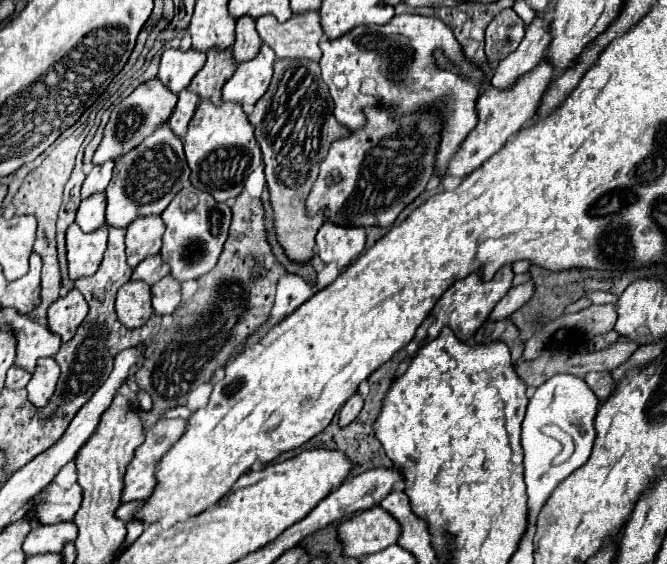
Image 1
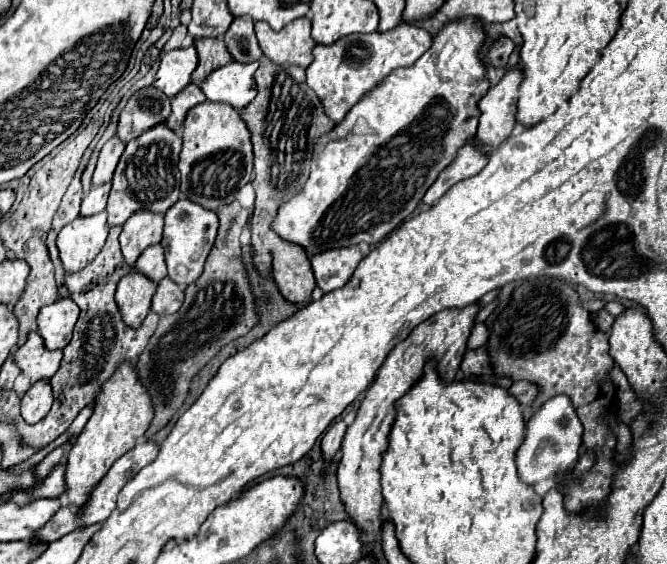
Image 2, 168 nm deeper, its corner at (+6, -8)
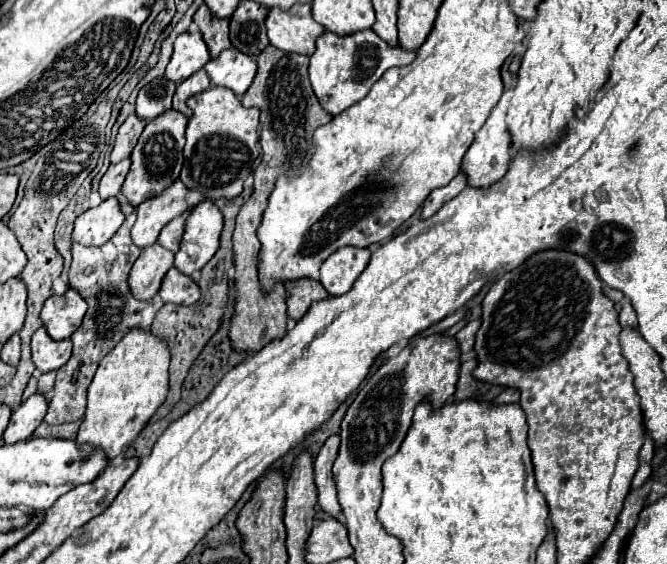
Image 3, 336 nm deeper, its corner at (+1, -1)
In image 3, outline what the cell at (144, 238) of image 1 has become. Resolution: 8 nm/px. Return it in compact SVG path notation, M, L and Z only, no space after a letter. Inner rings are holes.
M177 180L159 196L153 196L137 206L137 222L131 228L131 240L135 242L135 246L143 250L155 244L161 228L189 210L185 194L187 188L183 186L181 180Z

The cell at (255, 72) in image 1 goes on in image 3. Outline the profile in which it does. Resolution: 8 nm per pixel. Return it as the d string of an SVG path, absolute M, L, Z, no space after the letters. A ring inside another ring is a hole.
M227 48L217 58L211 58L205 64L205 72L211 78L211 84L229 88L241 98L255 78L257 62L255 58L241 54L235 48Z

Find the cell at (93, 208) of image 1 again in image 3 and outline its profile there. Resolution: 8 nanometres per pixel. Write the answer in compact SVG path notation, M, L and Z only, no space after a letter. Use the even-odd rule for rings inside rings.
M121 160L121 162L109 166L109 170L103 174L103 178L99 182L99 194L101 194L103 200L119 194L121 184L123 184L127 172L129 172L129 166L131 166L129 160Z

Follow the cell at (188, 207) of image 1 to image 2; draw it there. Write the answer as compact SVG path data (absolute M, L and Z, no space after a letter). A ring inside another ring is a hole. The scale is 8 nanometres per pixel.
M180 199L166 211L166 223L164 223L164 237L162 247L166 251L166 263L168 263L168 277L176 281L182 289L186 289L190 283L194 283L202 275L204 261L214 245L218 231L218 217L214 211L208 211L188 199Z

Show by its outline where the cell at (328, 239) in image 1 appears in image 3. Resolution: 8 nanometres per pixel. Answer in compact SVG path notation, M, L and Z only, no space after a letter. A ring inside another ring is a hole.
M343 246L333 252L321 264L321 284L331 296L341 296L351 290L355 280L361 276L365 266L369 264L369 248Z

